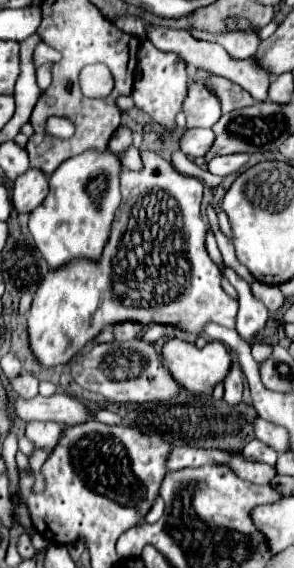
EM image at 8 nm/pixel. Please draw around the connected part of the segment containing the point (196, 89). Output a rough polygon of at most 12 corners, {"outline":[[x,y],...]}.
{"outline":[[190,73],[186,127],[212,127],[222,115],[210,73]]}

